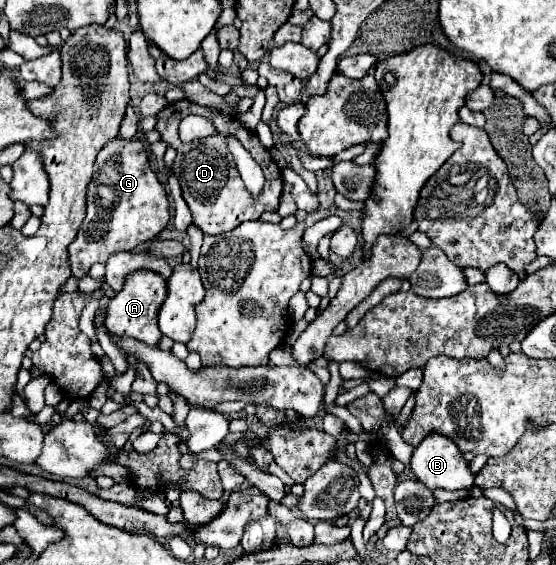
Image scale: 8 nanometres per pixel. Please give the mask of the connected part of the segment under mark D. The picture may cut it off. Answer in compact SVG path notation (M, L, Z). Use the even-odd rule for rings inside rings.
M186 99L182 101L176 101L176 103L168 103L158 115L156 115L156 131L160 133L162 141L168 143L170 147L176 149L176 159L174 159L174 165L172 165L172 171L174 175L178 177L180 181L180 187L182 187L182 197L184 201L188 203L188 209L192 213L192 219L194 219L194 225L198 229L202 229L204 233L208 235L218 235L218 233L226 233L234 227L238 227L242 221L252 221L252 219L260 219L260 215L264 211L276 211L278 209L278 203L280 203L280 195L282 195L282 177L280 177L280 169L276 167L276 163L272 165L272 159L270 159L270 153L266 151L266 147L258 141L258 137L254 135L254 131L248 131L244 129L234 117L228 115L222 115L214 109L208 109L208 107L200 107L200 105L194 105ZM188 115L202 115L206 119L210 119L216 129L220 131L220 135L216 137L208 137L208 139L202 139L202 141L196 141L194 145L188 145L184 147L184 143L180 141L178 137L178 123L188 117ZM224 135L236 135L240 139L240 143L252 153L254 161L258 161L258 165L264 169L264 175L266 175L266 183L264 183L264 189L262 189L262 195L260 199L252 199L250 193L244 189L242 181L240 181L240 175L234 167L234 161L226 149L226 143L224 143Z

